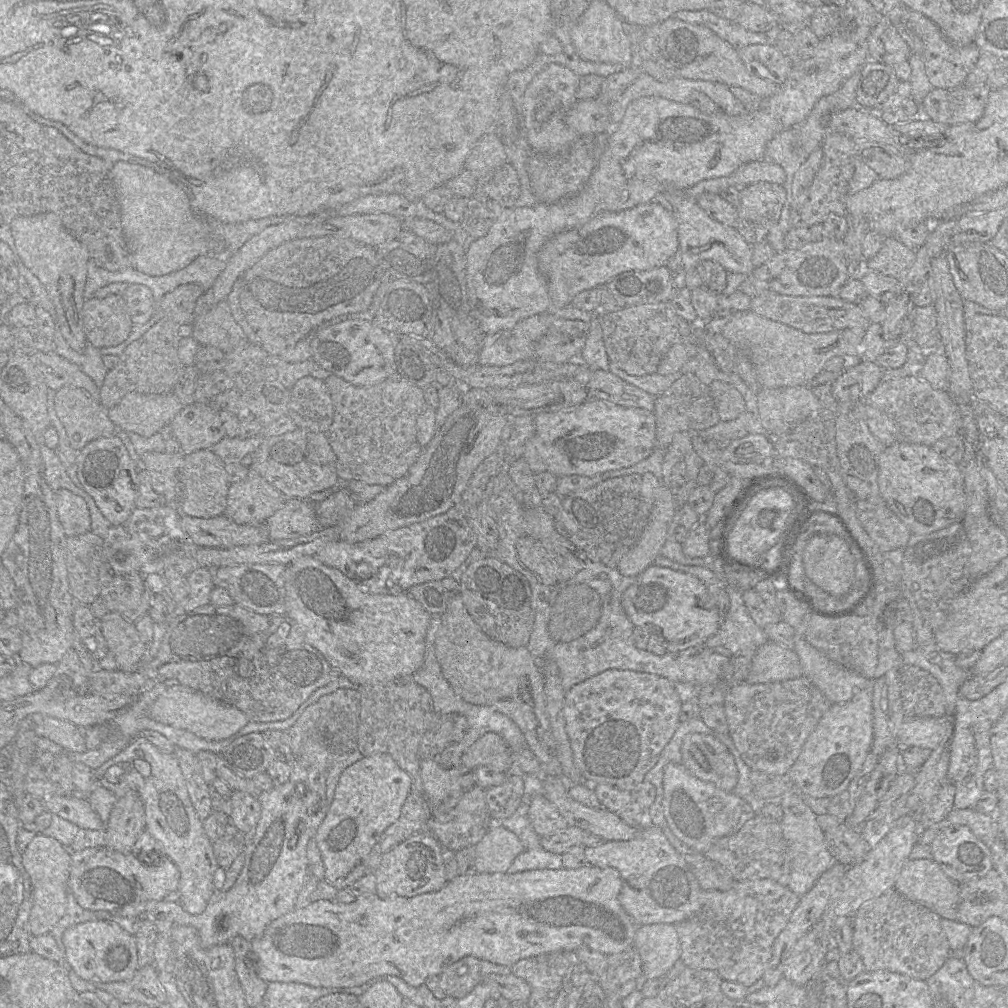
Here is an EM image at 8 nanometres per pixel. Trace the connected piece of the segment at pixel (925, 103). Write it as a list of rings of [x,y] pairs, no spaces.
[[[987,84],[933,88],[919,106],[919,114],[947,126],[976,122],[984,113],[991,91]]]

